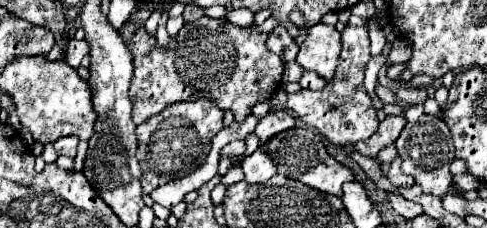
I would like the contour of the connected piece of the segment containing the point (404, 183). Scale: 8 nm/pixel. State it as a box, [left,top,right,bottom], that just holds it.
[387,157,413,189]

